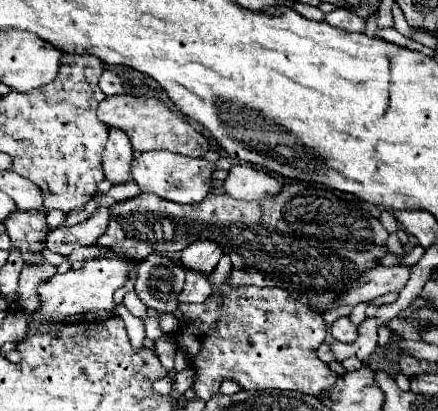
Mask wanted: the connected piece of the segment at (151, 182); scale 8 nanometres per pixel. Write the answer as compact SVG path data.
M164 150L140 153L140 157L136 157L132 163L132 177L142 193L154 193L158 197L164 197L176 203L200 203L212 189L214 171L216 171L216 165L206 159L182 157L176 153L166 153Z

